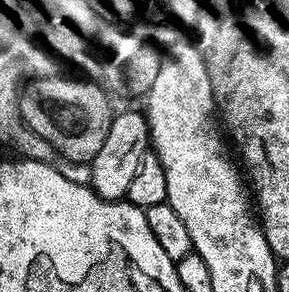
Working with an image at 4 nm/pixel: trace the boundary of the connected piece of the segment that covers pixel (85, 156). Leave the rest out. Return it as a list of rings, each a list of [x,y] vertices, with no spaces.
[[[62,76],[38,78],[24,85],[19,96],[21,119],[30,131],[40,135],[46,143],[50,143],[51,147],[56,148],[64,159],[88,163],[94,155],[98,155],[102,142],[106,140],[106,131],[110,131],[114,109],[108,106],[109,94],[99,84],[91,85],[88,81],[75,81],[72,77]]]

